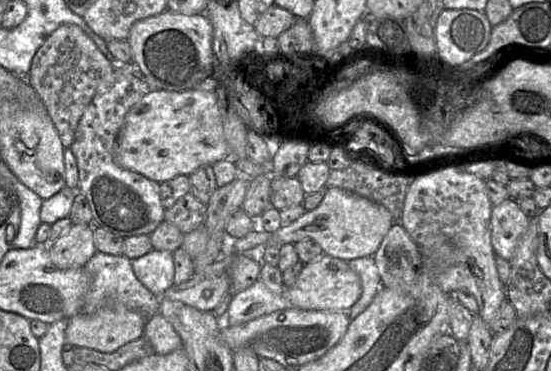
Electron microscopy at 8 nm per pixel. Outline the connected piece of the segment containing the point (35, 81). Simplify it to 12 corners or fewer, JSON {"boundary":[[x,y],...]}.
{"boundary":[[75,24],[59,26],[26,79],[64,149],[114,67]]}

